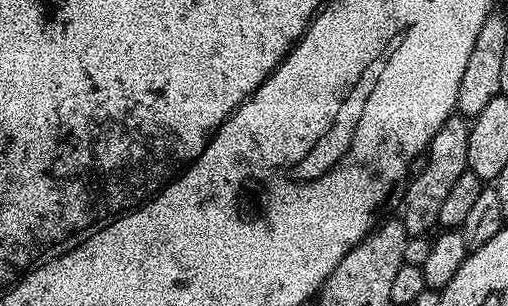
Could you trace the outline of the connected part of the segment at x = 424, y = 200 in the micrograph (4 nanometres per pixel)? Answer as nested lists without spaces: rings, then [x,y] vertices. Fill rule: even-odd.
[[[452,116],[449,120],[445,120],[437,136],[433,136],[431,145],[425,151],[427,163],[420,168],[419,175],[415,179],[412,177],[406,183],[407,191],[403,194],[401,221],[408,235],[427,236],[431,234],[429,233],[431,229],[435,230],[439,226],[441,204],[449,197],[453,184],[457,184],[457,179],[467,170],[470,131],[468,119],[462,116]]]

